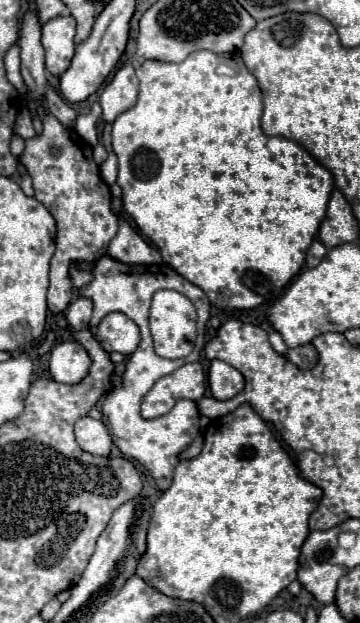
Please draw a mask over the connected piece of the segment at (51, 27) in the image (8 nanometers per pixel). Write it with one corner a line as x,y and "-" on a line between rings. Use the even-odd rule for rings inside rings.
72,16
52,18
42,26
42,46
46,52
46,70
52,76
60,76
74,56
74,30
76,20

